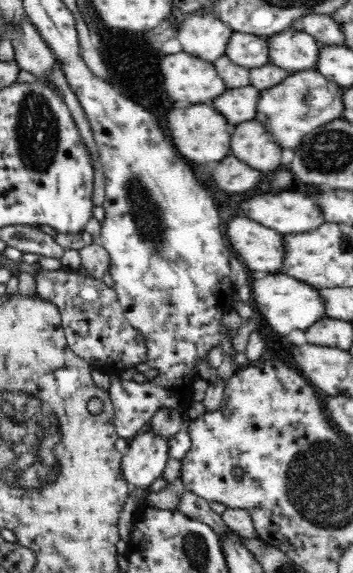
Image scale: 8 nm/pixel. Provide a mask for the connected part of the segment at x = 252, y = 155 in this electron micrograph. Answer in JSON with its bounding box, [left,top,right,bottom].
[230,119,282,173]

